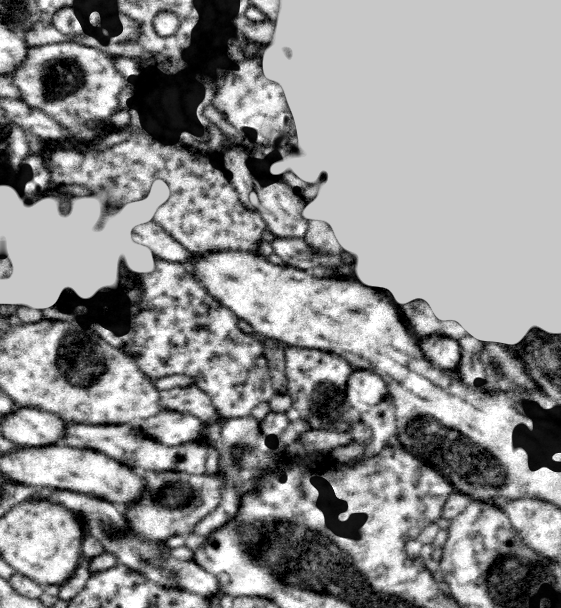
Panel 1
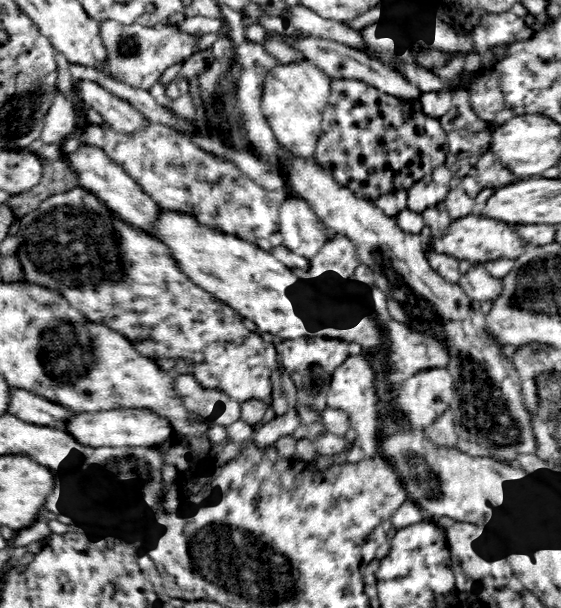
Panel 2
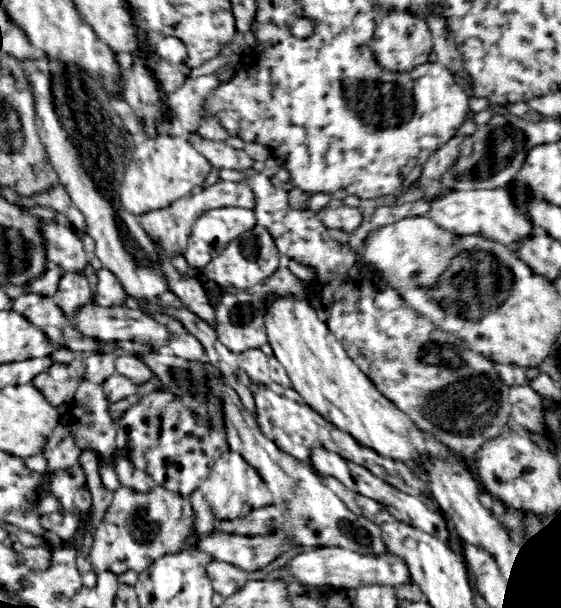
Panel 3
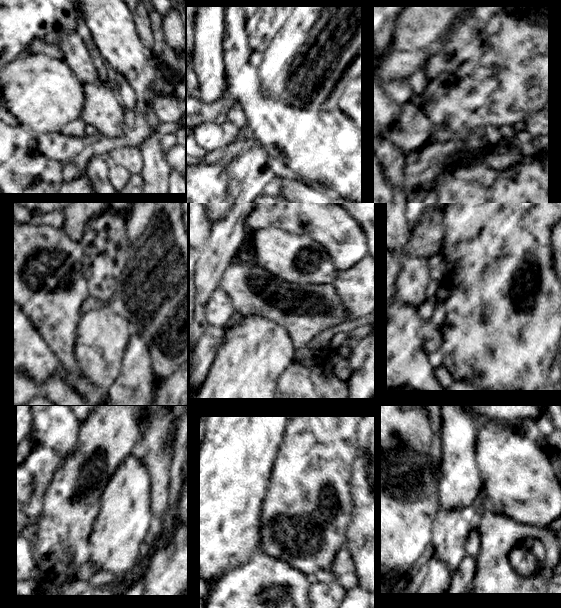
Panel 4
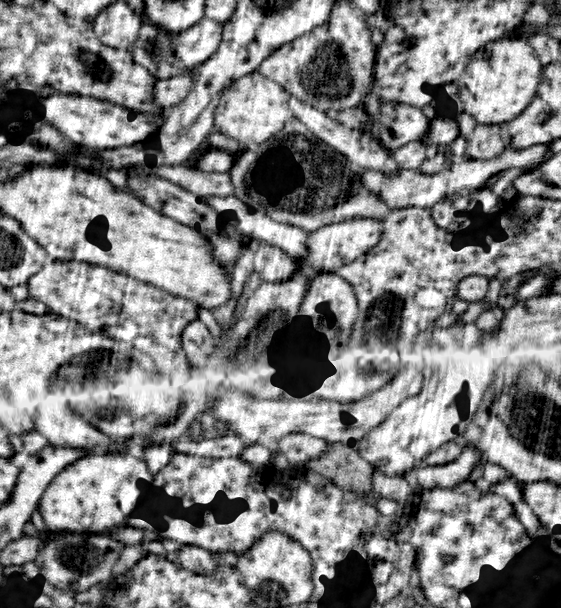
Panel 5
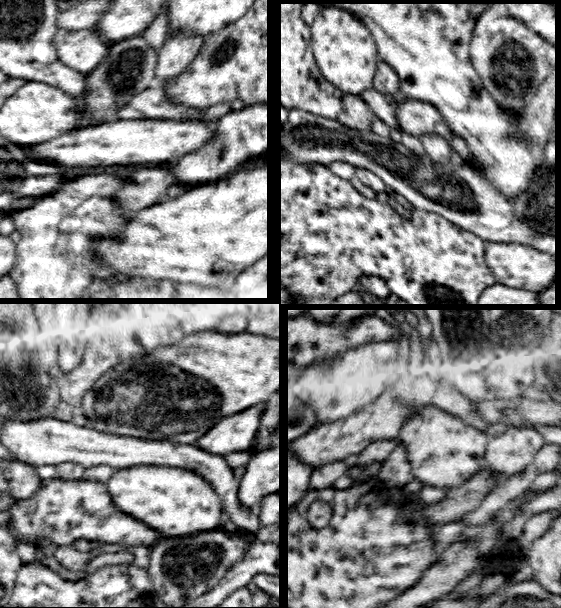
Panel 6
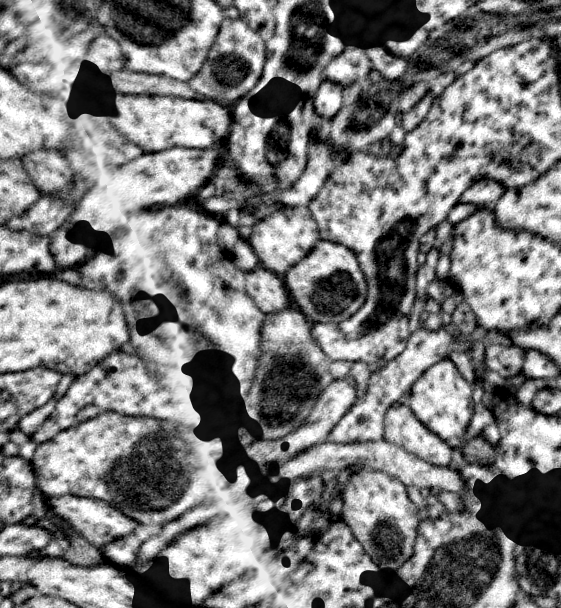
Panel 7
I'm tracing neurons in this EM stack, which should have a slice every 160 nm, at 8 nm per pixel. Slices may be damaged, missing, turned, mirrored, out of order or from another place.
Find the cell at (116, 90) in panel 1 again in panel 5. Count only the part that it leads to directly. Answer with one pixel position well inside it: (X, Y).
(193, 47)

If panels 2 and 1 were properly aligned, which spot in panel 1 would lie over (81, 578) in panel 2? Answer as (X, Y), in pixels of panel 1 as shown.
(130, 607)

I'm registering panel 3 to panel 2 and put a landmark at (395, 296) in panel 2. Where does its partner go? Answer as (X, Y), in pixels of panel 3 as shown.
(171, 290)

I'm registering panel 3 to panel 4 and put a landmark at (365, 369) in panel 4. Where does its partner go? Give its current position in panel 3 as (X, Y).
(375, 261)

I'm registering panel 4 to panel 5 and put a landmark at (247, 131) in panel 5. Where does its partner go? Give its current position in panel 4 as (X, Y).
(121, 350)

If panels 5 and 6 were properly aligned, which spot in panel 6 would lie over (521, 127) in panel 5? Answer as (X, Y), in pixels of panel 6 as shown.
(326, 99)

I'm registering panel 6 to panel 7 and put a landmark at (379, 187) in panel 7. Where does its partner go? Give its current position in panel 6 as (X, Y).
(431, 247)

